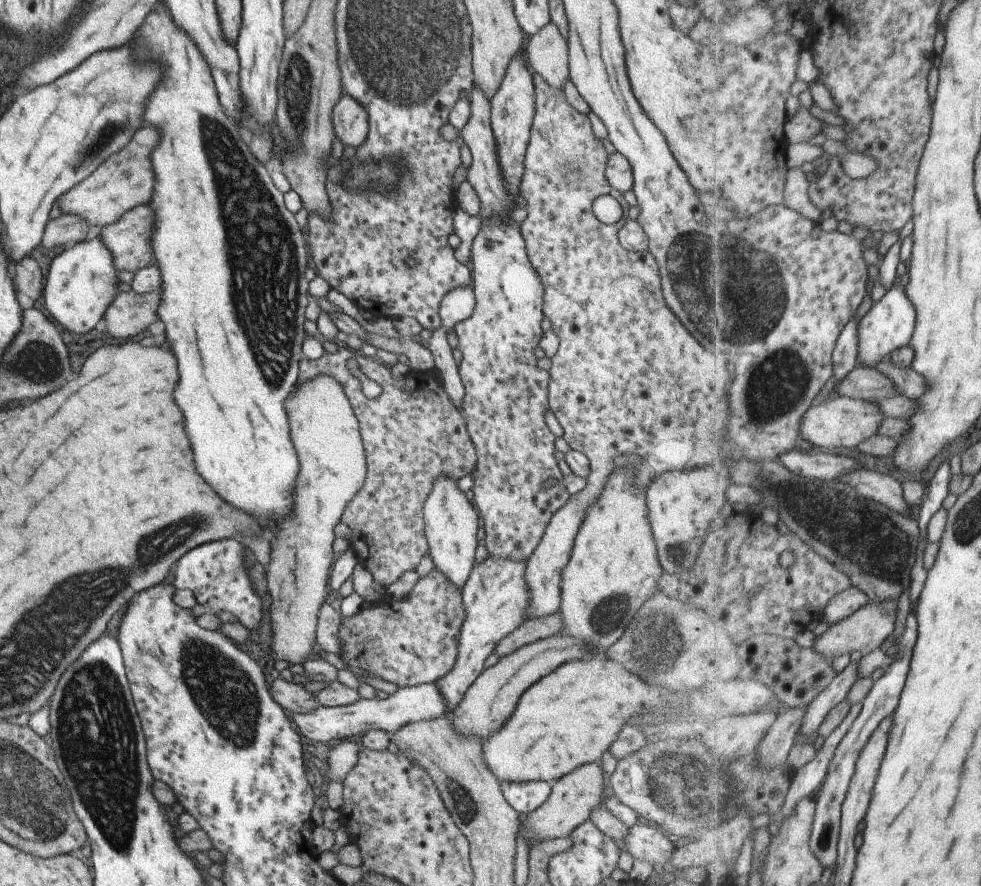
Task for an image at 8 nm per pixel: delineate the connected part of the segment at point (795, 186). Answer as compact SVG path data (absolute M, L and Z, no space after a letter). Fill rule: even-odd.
M801 168L799 170L789 170L786 182L785 203L792 210L797 210L805 218L813 222L823 221L821 210L813 205L809 196L812 176L805 174Z

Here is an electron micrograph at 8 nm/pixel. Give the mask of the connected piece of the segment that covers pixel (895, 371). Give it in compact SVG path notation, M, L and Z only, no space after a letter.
M888 359L879 362L877 369L881 370L887 378L891 378L891 382L895 384L899 395L904 395L909 399L917 399L921 398L923 394L927 394L929 384L925 382L925 376L921 376L912 367L901 368L901 366L895 366Z

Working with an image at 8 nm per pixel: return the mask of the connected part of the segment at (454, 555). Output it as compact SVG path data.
M449 476L435 478L431 492L422 507L424 536L433 568L437 568L457 590L461 590L469 577L475 559L477 542L477 515L465 494L457 488L456 480Z

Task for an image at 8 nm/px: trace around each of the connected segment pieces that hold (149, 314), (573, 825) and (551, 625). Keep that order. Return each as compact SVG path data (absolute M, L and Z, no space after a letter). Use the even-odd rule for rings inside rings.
M119 292L113 302L103 312L106 330L113 338L131 338L143 332L149 324L157 322L157 304L159 292L155 294L135 294Z
M596 762L577 766L568 774L553 781L545 802L527 814L525 820L517 826L515 836L522 837L529 848L531 842L568 837L571 835L571 830L575 830L579 824L588 821L591 810L602 804L601 789L606 783L606 775L600 765L600 762Z
M557 611L555 614L526 620L519 624L515 630L497 642L493 652L499 658L503 658L520 647L549 636L559 635L559 632L561 632L561 614Z

